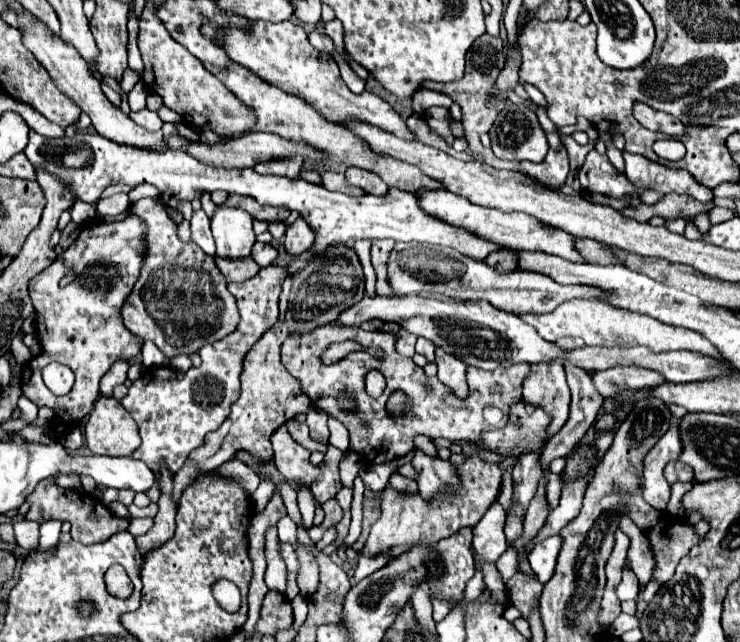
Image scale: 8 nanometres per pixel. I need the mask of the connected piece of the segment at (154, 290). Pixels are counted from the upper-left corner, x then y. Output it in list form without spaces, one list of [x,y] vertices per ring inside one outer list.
[[[140,199],[132,203],[132,211],[148,225],[148,253],[138,283],[122,307],[124,325],[140,339],[154,341],[168,361],[176,355],[194,355],[206,339],[222,339],[238,329],[236,301],[214,257],[206,255],[192,241],[182,243],[178,239],[176,225],[166,215],[166,205],[160,199]]]

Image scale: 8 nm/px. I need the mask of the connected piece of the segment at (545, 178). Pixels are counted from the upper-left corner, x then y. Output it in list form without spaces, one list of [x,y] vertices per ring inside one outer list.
[[[550,149],[542,163],[520,161],[520,169],[526,171],[528,175],[532,175],[534,179],[538,179],[540,183],[558,189],[566,183],[566,177],[568,177],[568,171],[570,171],[566,149],[562,149],[562,151]]]

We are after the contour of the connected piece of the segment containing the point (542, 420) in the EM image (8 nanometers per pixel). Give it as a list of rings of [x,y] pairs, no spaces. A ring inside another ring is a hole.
[[[520,401],[510,411],[510,425],[500,431],[488,431],[482,435],[482,449],[494,451],[500,455],[520,455],[528,449],[540,447],[544,441],[544,429],[550,423],[550,417]]]

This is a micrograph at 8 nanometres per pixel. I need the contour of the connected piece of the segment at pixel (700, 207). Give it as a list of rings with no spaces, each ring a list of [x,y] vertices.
[[[668,193],[656,205],[642,205],[640,209],[622,209],[622,215],[628,215],[638,221],[650,221],[650,217],[654,215],[664,217],[666,221],[676,221],[680,217],[692,217],[692,215],[710,211],[713,207],[713,204],[694,201],[690,195]]]

